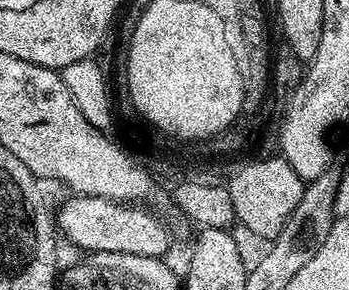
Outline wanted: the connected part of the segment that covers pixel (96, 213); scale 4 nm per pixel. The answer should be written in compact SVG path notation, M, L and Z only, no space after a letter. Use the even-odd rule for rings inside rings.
M75 195L63 209L61 229L68 233L83 251L121 251L129 255L163 257L171 245L171 233L150 213L135 203L120 203L104 197Z

